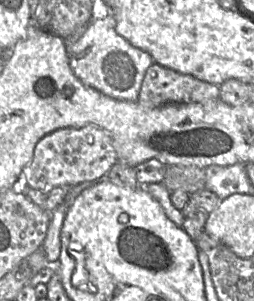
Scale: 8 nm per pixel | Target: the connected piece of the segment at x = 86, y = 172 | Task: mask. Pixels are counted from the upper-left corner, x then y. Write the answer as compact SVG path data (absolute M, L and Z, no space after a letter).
M97 126L65 127L55 130L39 140L33 157L24 167L22 174L30 189L52 189L100 179L117 162L118 156L112 138L102 128Z

